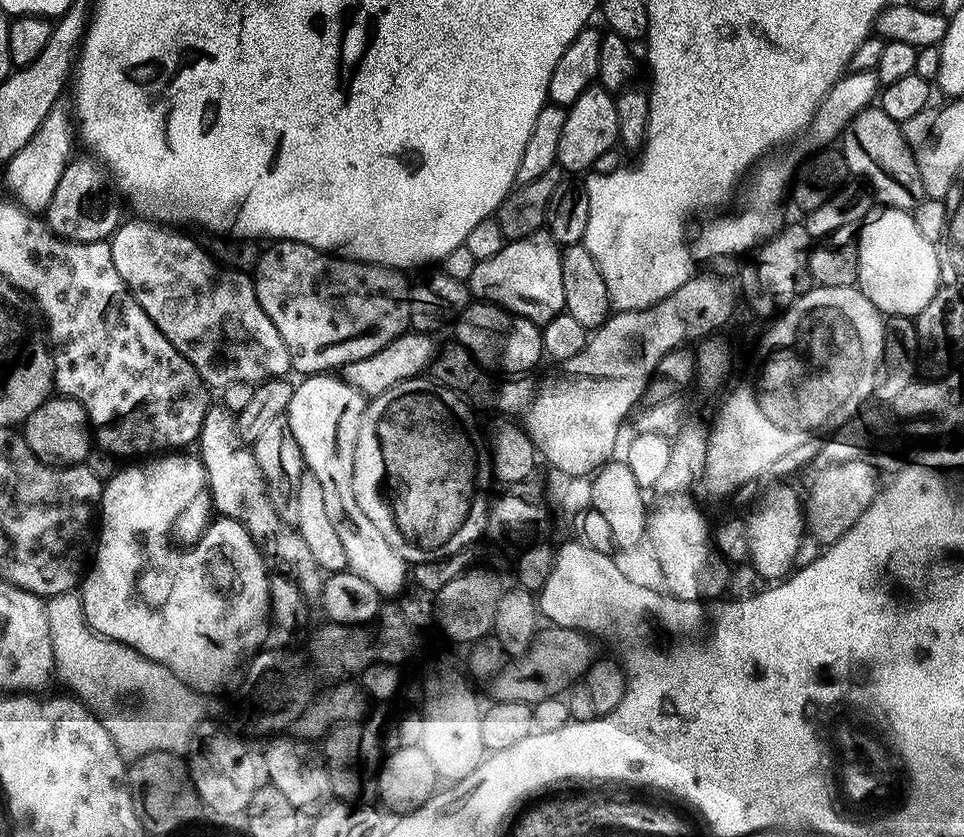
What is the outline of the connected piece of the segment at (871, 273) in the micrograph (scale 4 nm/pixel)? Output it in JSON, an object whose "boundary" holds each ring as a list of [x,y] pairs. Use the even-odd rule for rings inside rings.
{"boundary":[[[881,207],[873,211],[859,225],[858,239],[858,278],[856,284],[866,298],[870,298],[870,302],[874,302],[874,306],[885,317],[890,316],[907,316],[915,318],[922,310],[926,310],[926,306],[930,306],[930,298],[934,298],[934,294],[938,290],[942,279],[942,256],[936,253],[937,245],[926,240],[925,235],[918,230],[918,225],[911,211],[902,208]]]}

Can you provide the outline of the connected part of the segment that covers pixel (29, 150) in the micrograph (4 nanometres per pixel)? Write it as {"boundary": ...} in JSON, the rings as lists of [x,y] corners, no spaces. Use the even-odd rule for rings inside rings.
{"boundary":[[[58,102],[50,110],[38,130],[34,132],[26,146],[18,150],[6,162],[8,168],[4,172],[4,180],[8,183],[8,188],[13,192],[15,203],[20,204],[29,212],[37,214],[43,213],[48,203],[57,189],[58,182],[61,181],[62,172],[74,156],[72,151],[72,142],[75,143],[76,134],[74,131],[74,122],[71,111]]]}

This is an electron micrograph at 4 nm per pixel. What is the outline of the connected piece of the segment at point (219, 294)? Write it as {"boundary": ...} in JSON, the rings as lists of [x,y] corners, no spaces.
{"boundary":[[[147,218],[132,219],[136,220],[125,219],[110,237],[114,267],[122,274],[122,282],[126,282],[138,306],[146,310],[150,322],[191,362],[205,385],[213,389],[227,384],[255,386],[275,376],[287,377],[292,363],[286,342],[282,342],[278,326],[262,310],[253,277],[244,270],[225,268],[199,239],[191,240],[175,227]]]}

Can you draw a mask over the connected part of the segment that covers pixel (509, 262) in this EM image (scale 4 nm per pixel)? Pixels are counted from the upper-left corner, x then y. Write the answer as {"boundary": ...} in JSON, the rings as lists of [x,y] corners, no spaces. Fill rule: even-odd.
{"boundary":[[[546,230],[530,234],[504,243],[498,254],[485,260],[477,260],[474,274],[470,274],[467,286],[477,301],[496,304],[543,326],[559,312],[564,311],[562,294],[562,258],[561,245]]]}

